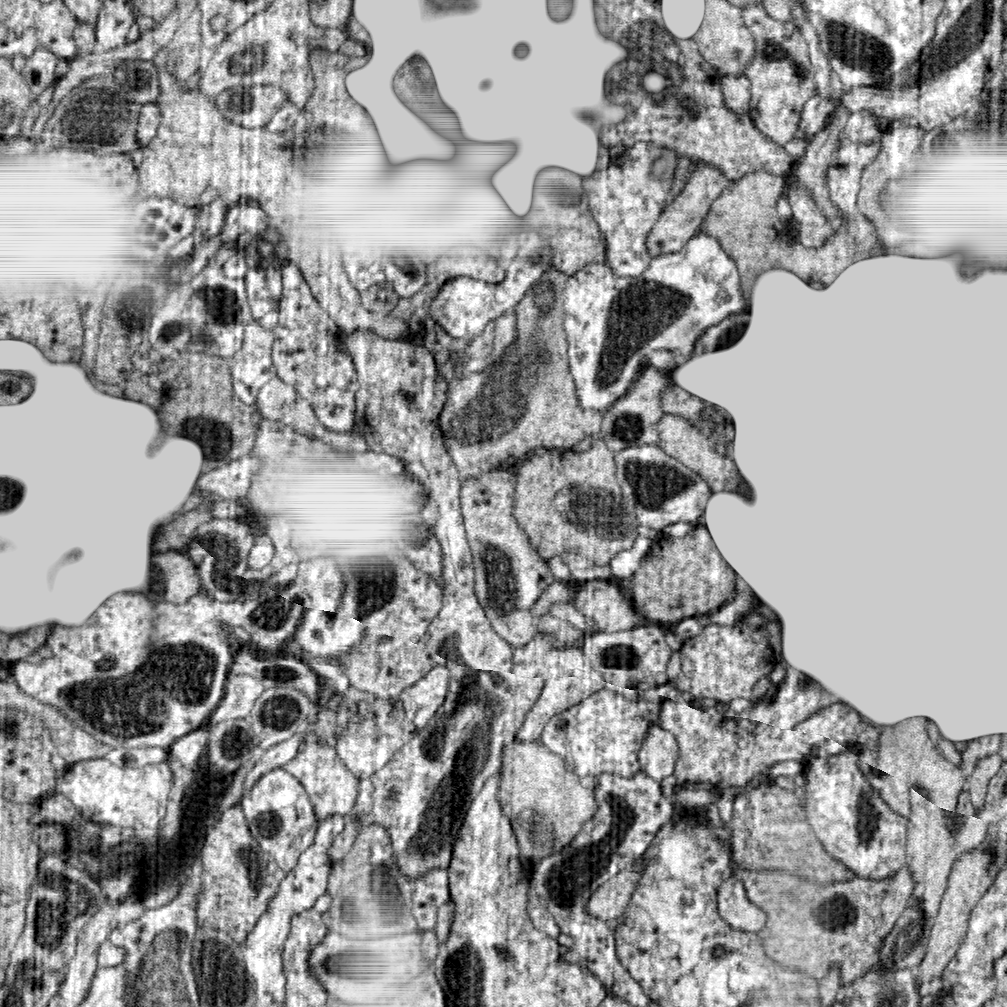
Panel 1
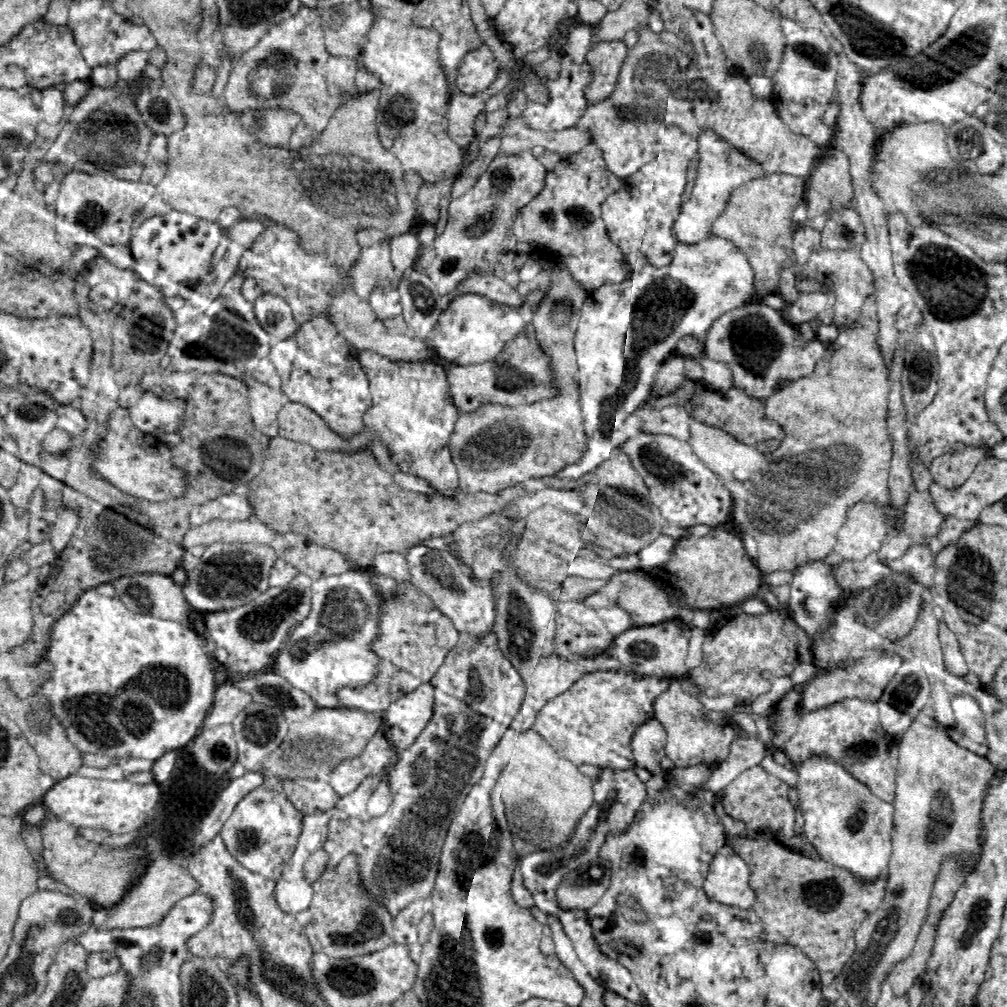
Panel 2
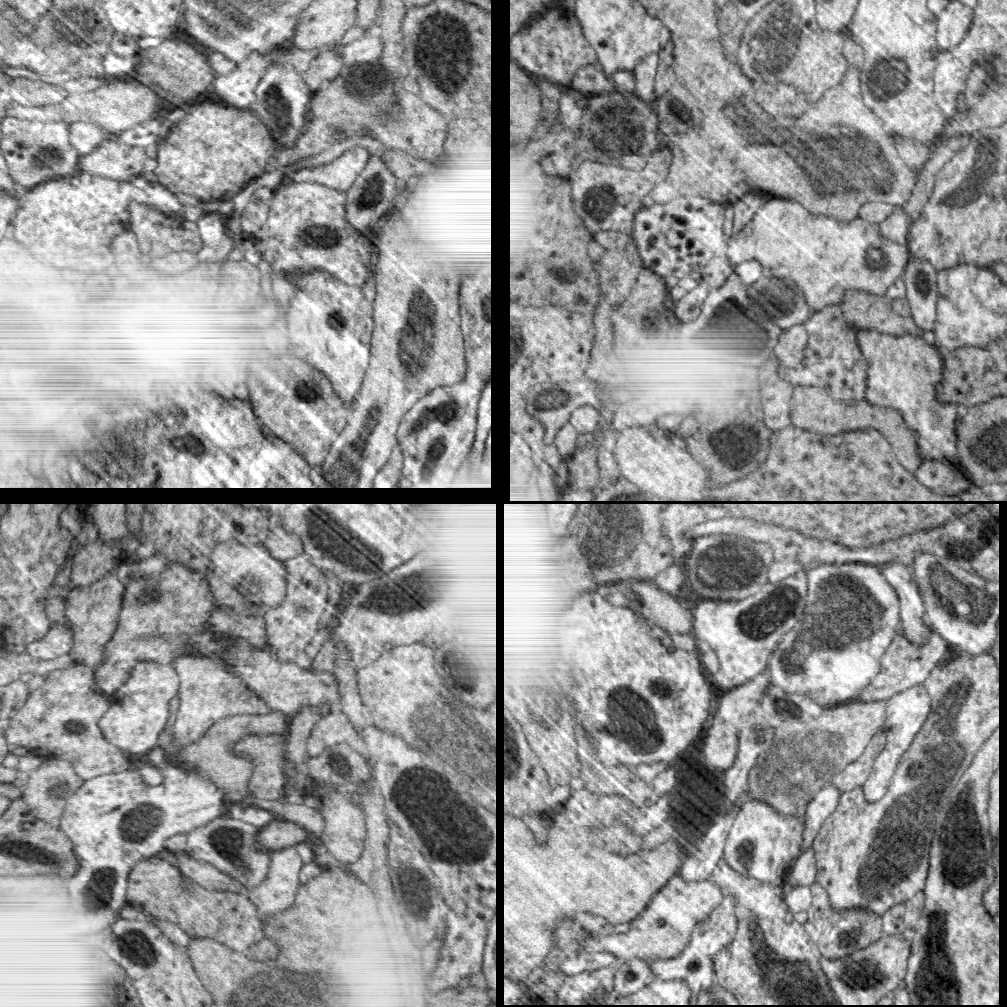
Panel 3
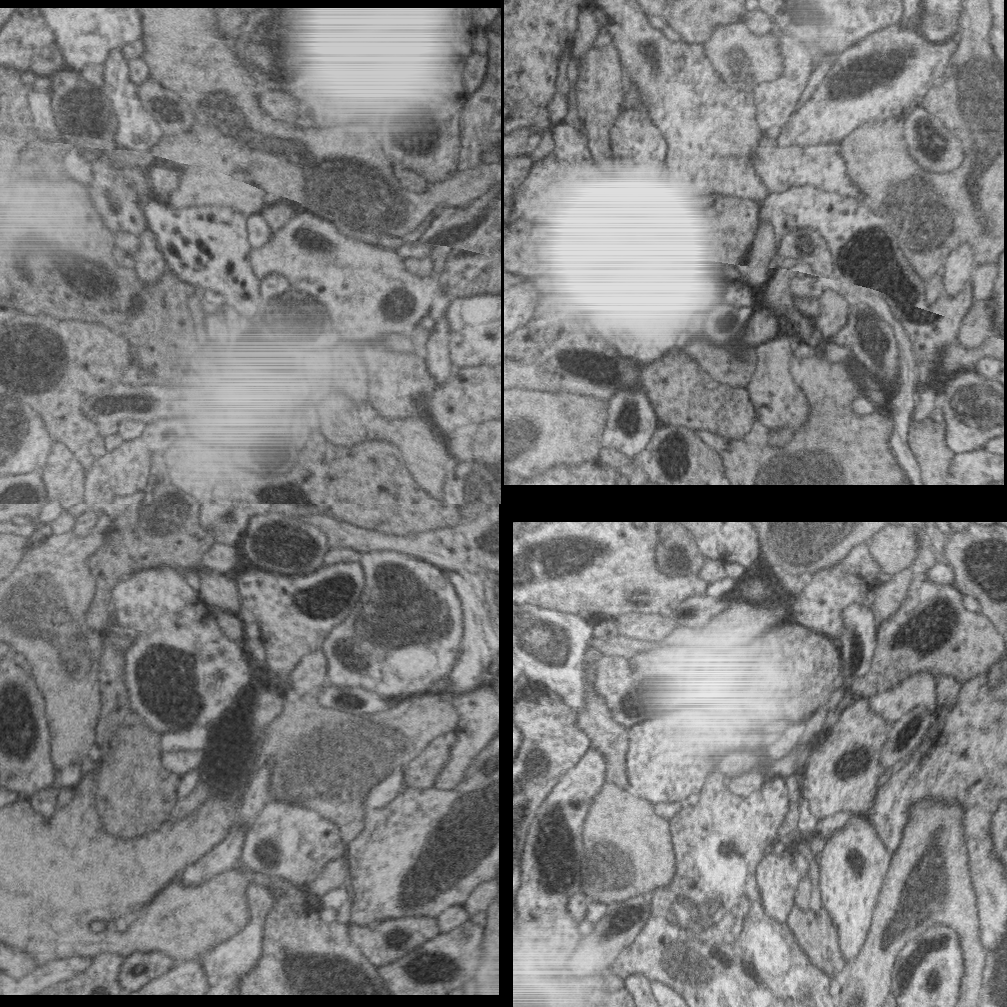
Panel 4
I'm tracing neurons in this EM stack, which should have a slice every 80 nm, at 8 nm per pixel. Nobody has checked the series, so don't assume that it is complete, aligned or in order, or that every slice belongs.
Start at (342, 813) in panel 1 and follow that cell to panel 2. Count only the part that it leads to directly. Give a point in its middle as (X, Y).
(308, 797)

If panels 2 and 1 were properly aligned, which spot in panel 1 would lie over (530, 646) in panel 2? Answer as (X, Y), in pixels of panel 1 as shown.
(517, 626)

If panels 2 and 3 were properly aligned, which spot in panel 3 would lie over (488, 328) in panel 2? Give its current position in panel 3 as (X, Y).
(989, 303)

